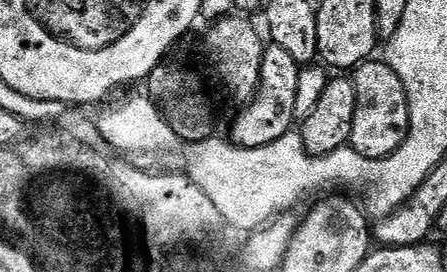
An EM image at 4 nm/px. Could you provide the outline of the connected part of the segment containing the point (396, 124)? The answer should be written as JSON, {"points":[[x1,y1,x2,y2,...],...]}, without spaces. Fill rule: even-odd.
{"points":[[372,57,354,68,357,89,357,113,353,113,353,133,350,146,366,159,384,159,392,155,405,141,409,129,409,101,401,77,393,73,386,61]]}

